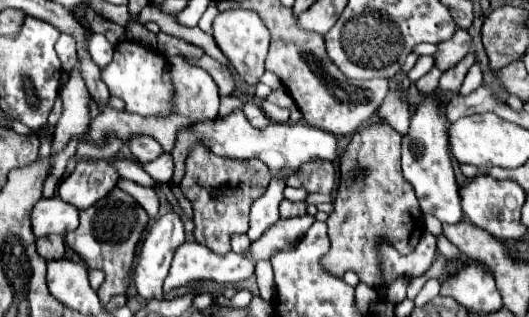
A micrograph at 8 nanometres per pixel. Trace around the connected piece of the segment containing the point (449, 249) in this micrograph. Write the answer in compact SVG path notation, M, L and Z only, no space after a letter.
M439 235L437 237L437 249L439 249L439 253L443 255L443 257L459 257L459 249L453 245L453 243L449 243L449 241L445 241L445 237L443 235Z

